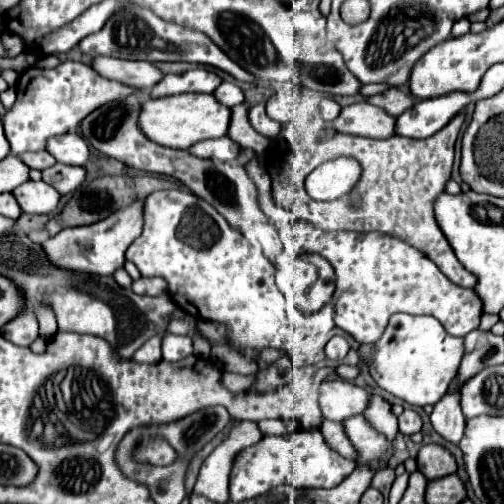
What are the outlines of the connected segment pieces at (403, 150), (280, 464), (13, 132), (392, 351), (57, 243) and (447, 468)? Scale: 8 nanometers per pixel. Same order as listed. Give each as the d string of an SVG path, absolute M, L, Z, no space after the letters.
M463 114L455 116L443 130L439 130L437 134L433 134L429 138L423 138L423 140L403 138L403 136L391 136L391 138L385 138L385 140L373 140L373 138L363 138L363 136L335 134L335 138L327 142L329 156L331 158L335 158L335 156L353 156L363 166L363 174L361 174L361 180L355 186L355 190L351 194L335 200L335 202L329 202L329 204L319 204L319 202L315 202L313 198L307 196L307 192L303 188L303 182L305 182L305 176L309 172L313 172L321 164L321 148L319 148L315 156L298 155L298 157L295 157L293 156L294 154L290 154L290 159L281 159L281 162L280 159L276 159L266 164L267 172L271 176L271 194L273 194L273 200L275 200L277 206L287 208L287 212L289 212L287 214L287 224L293 218L301 218L301 220L313 222L319 228L329 230L329 232L337 232L337 230L371 232L371 230L377 230L377 232L395 236L395 238L399 238L399 240L403 240L403 242L419 248L427 258L431 258L439 266L439 270L451 282L455 282L455 284L459 284L463 288L473 288L475 286L475 276L469 274L461 266L461 262L457 260L457 256L453 254L453 248L449 246L447 238L443 236L443 232L441 232L441 228L439 228L439 224L435 220L435 212L433 212L433 204L435 204L437 196L445 190L445 184L451 178L451 168L453 168L453 160L455 160L455 142L457 142L461 124L463 124Z
M295 430L285 436L263 436L255 446L245 448L233 466L229 500L245 502L267 494L271 488L289 484L293 488L333 488L347 478L357 464L333 452L319 430Z
M71 60L61 62L57 68L51 70L29 68L21 72L15 90L17 90L17 102L3 118L5 136L11 144L13 156L45 150L45 144L51 136L75 132L89 112L111 100L119 100L121 98L119 90L123 90L123 96L135 92L125 84L99 76L91 66Z
M395 314L383 336L375 342L375 352L367 362L369 374L379 388L413 406L434 405L447 392L463 358L463 338L447 336L439 320L431 316Z
M133 202L131 206L119 212L113 212L111 216L95 224L79 226L79 228L63 228L57 236L51 236L41 246L47 258L51 258L51 264L59 268L67 268L73 272L111 276L117 268L123 268L125 252L129 244L141 234L141 228L143 228L143 202L137 202L137 204Z
M439 444L423 446L417 454L417 466L419 466L419 472L425 474L429 480L437 480L457 472L457 462L453 454Z

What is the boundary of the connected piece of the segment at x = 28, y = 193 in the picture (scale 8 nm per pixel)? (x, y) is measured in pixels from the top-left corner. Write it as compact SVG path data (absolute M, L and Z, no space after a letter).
M25 182L13 190L19 206L27 214L51 214L61 200L61 194L45 182Z

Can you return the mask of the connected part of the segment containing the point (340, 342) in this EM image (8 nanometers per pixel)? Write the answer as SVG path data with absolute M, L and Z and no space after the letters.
M333 336L325 346L325 354L331 360L343 360L347 356L347 352L349 352L349 344L343 336Z

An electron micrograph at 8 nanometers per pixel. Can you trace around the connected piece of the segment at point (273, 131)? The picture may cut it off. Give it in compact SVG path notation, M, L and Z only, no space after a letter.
M263 102L251 106L251 110L249 110L249 122L251 122L251 126L253 126L259 134L263 134L263 136L267 136L267 138L275 138L275 136L279 134L279 130L281 130L281 124L275 122L275 120L271 120L271 118L267 116Z

